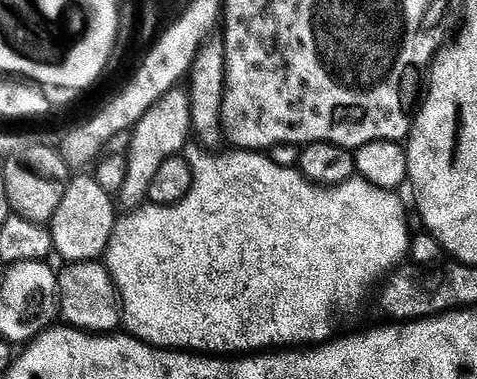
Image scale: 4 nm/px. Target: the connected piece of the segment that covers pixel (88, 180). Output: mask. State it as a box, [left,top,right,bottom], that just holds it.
[51,172,117,263]

